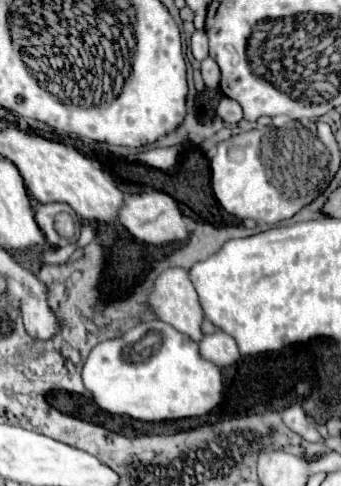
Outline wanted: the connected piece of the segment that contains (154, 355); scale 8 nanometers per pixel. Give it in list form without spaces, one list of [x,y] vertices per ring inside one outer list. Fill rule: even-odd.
[[[157,318],[143,320],[125,336],[93,348],[83,368],[83,382],[99,408],[145,422],[205,416],[223,400],[221,368],[201,358],[195,340]]]

